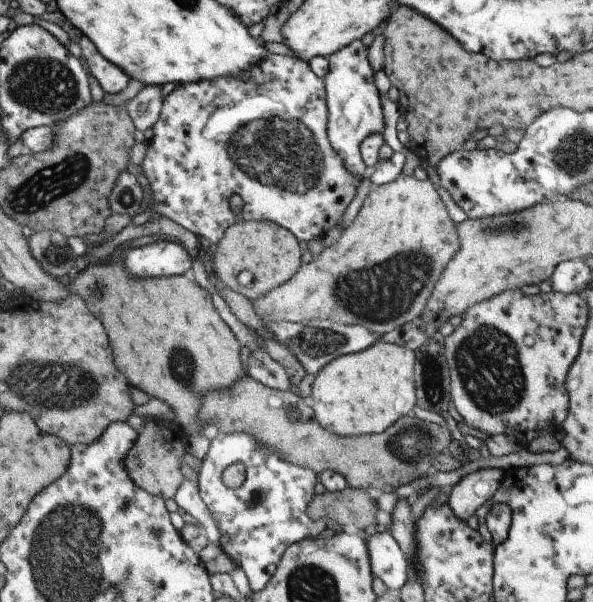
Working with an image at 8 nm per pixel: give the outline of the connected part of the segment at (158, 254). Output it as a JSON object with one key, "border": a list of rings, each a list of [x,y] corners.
{"border":[[[162,239],[129,250],[124,267],[133,277],[172,277],[191,273],[191,255],[181,243]]]}

